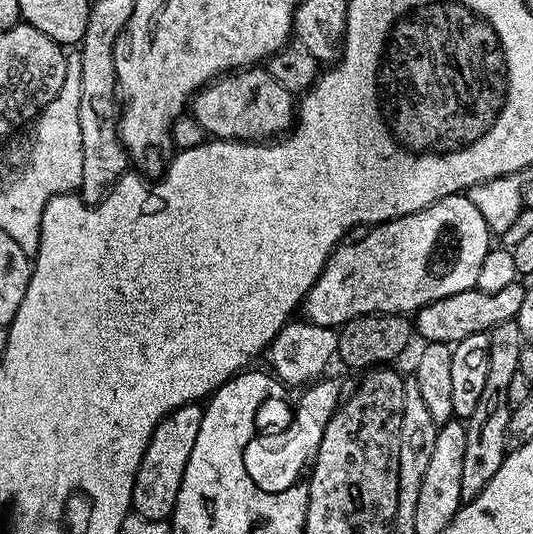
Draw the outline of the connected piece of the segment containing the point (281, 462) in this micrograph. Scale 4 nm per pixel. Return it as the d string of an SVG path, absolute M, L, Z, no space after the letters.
M322 378L311 383L296 402L294 414L288 424L278 432L254 434L243 449L243 467L250 480L264 494L277 494L299 483L304 470L315 461L317 450L321 446L326 424L339 409L346 390L336 378Z

